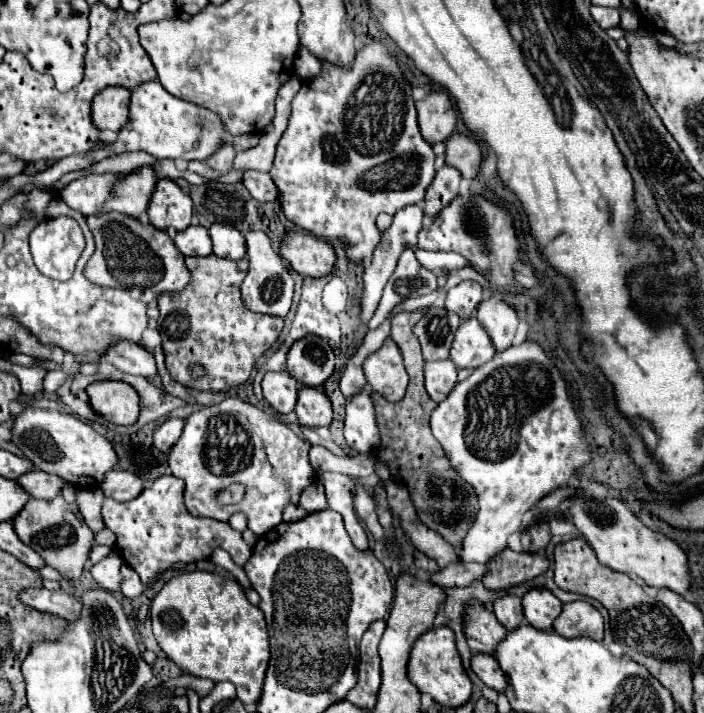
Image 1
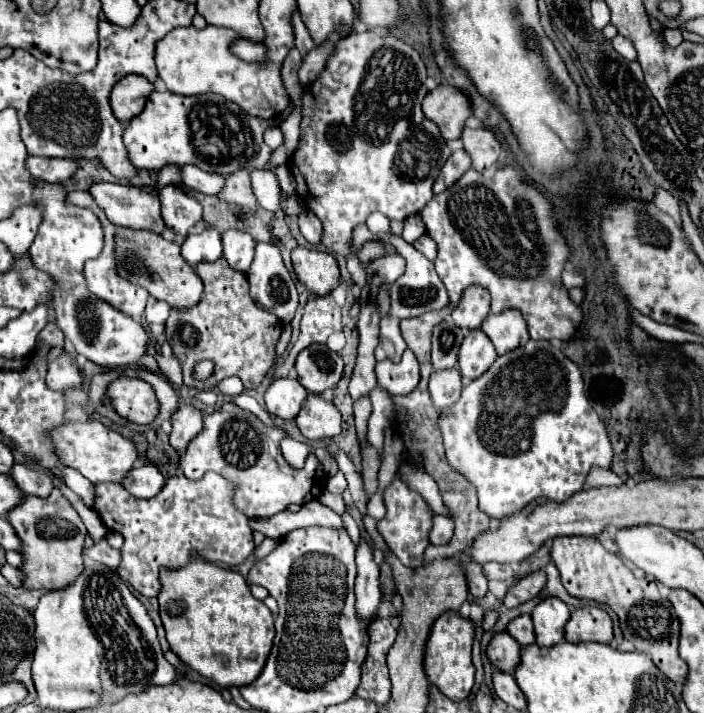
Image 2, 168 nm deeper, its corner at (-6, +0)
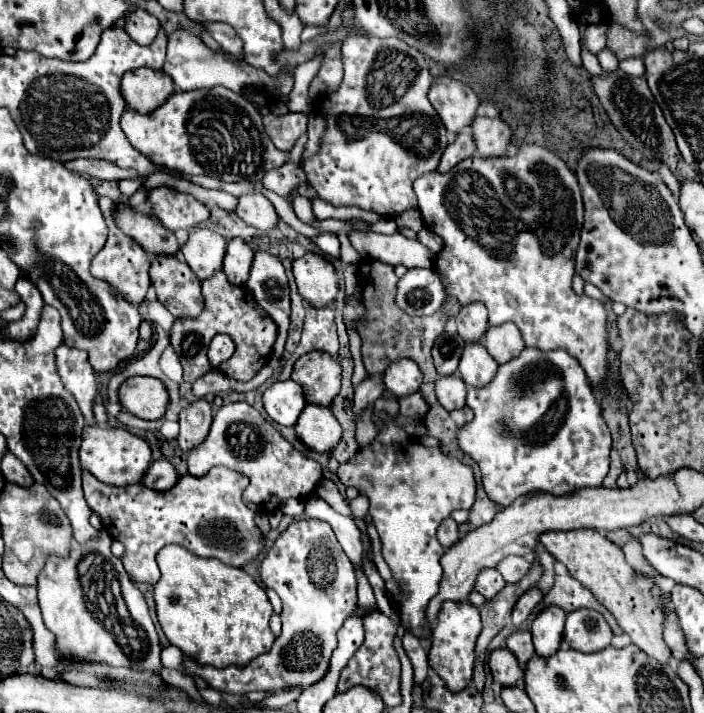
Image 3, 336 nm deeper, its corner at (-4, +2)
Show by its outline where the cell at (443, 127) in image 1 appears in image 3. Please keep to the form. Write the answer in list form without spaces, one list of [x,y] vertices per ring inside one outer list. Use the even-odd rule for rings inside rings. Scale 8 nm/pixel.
[[[448,76],[434,78],[428,92],[428,100],[432,102],[446,130],[452,134],[458,134],[472,124],[476,108],[480,104],[472,88]]]

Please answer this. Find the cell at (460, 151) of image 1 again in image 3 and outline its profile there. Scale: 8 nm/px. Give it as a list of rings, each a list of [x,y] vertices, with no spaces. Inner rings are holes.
[[[474,118],[472,136],[482,158],[504,156],[510,144],[510,128],[500,118]]]

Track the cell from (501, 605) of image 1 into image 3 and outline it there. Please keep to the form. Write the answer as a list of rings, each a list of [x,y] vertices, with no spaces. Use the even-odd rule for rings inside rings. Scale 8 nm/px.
[[[518,630],[508,636],[508,650],[516,654],[520,666],[526,666],[526,662],[534,656],[534,644],[530,630]]]

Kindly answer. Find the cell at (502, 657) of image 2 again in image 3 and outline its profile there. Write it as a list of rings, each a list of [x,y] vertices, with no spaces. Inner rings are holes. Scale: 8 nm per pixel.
[[[498,648],[498,650],[490,652],[488,666],[492,670],[494,680],[500,682],[502,686],[514,686],[524,676],[524,670],[520,668],[516,656],[510,650],[506,650],[506,648]]]

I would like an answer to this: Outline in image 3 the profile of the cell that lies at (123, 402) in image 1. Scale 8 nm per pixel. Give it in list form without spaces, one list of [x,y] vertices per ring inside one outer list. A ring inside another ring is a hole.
[[[132,376],[122,382],[120,406],[142,420],[158,420],[168,406],[168,392],[164,384],[150,376]]]

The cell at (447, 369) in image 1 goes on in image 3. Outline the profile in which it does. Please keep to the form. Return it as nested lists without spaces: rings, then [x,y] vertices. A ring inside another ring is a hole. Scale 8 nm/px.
[[[444,376],[436,380],[436,398],[446,410],[462,408],[466,402],[466,384],[460,376]]]

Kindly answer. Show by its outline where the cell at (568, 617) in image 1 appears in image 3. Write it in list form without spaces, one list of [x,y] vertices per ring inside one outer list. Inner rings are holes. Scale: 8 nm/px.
[[[582,608],[582,610],[574,610],[572,614],[568,614],[564,640],[570,648],[590,654],[610,644],[612,630],[600,612]]]

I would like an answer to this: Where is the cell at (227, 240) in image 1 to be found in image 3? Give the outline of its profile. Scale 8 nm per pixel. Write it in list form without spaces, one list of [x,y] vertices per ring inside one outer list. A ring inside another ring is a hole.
[[[232,238],[226,246],[226,256],[222,266],[228,280],[234,282],[236,286],[244,286],[248,280],[252,258],[254,258],[254,250],[242,238]]]

